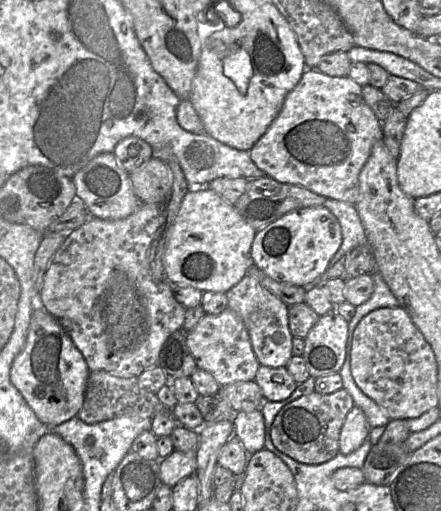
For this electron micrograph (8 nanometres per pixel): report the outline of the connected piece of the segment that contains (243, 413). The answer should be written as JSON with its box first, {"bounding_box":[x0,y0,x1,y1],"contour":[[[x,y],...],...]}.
{"bounding_box":[233,409,265,454],"contour":[[[261,409],[241,410],[233,417],[234,436],[248,454],[264,448],[265,424]]]}

